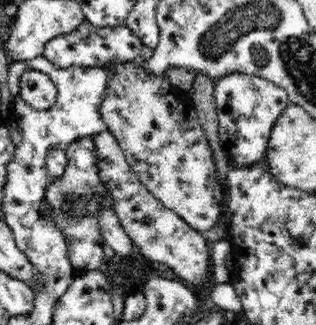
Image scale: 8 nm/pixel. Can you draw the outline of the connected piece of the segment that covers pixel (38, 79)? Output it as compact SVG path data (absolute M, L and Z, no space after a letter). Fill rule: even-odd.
M26 71L20 79L20 99L30 101L38 111L52 109L58 101L58 87L46 73Z

